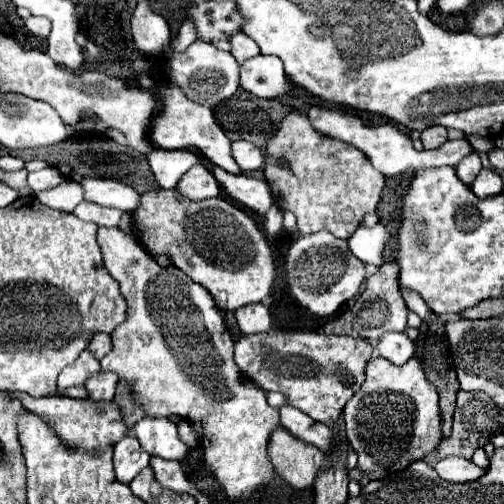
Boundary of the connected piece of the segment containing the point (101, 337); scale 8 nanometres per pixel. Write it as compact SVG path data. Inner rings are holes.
M96 334L96 336L92 336L92 340L88 342L86 350L100 360L110 350L110 334Z

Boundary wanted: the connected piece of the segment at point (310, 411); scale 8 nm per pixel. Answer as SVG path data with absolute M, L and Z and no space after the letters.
M272 330L258 336L242 336L234 346L238 368L260 388L282 392L288 404L318 422L336 422L346 402L360 390L372 346L364 338L326 336L316 332Z

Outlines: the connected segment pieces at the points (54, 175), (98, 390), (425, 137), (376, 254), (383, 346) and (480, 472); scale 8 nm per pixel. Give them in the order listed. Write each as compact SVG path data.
M44 168L44 170L28 174L28 186L32 188L32 192L52 188L52 186L56 186L62 180L64 180L64 176L56 168Z
M96 372L92 376L86 378L86 390L88 396L92 400L112 400L114 398L114 390L118 384L118 376L114 376L114 372Z
M430 126L430 128L422 130L420 140L422 140L422 144L424 144L426 150L438 148L438 146L442 146L448 140L446 138L446 128L442 128L442 126Z
M378 222L372 228L358 226L356 232L348 238L348 244L350 244L352 254L358 260L380 268L384 264L384 246L388 240L390 240L388 228L382 222Z
M388 332L386 336L380 338L378 352L392 364L404 364L414 356L416 346L404 332Z
M450 456L450 458L442 458L440 462L434 464L434 470L448 482L456 482L456 484L464 484L464 482L474 482L478 478L482 478L486 474L486 468L476 466L472 460L466 458L458 458L458 456Z

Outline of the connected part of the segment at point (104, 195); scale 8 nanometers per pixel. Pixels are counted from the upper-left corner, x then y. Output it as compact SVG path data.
M86 178L80 182L84 188L84 200L118 208L122 212L134 212L140 206L140 194L118 180L104 180L104 178Z

